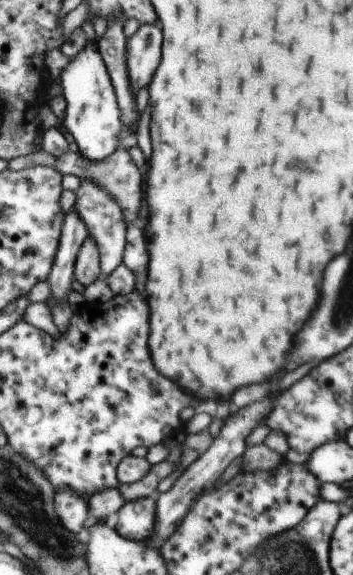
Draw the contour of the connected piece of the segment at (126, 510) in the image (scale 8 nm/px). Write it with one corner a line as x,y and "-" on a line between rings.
157,497
130,501
121,509
116,526
123,537
147,542
157,527

